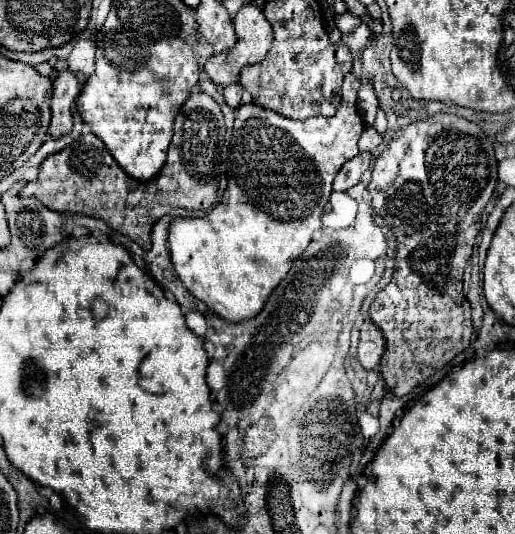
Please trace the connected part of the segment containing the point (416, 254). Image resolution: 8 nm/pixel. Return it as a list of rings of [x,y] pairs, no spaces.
[[[435,113],[433,117],[399,129],[373,163],[369,183],[373,209],[393,231],[397,253],[393,277],[373,299],[369,317],[385,337],[387,347],[381,357],[379,371],[385,377],[389,391],[397,397],[407,395],[427,377],[441,371],[471,343],[473,323],[469,301],[463,295],[463,269],[473,251],[475,237],[481,229],[481,217],[495,185],[497,159],[491,139],[475,123],[451,113]]]

